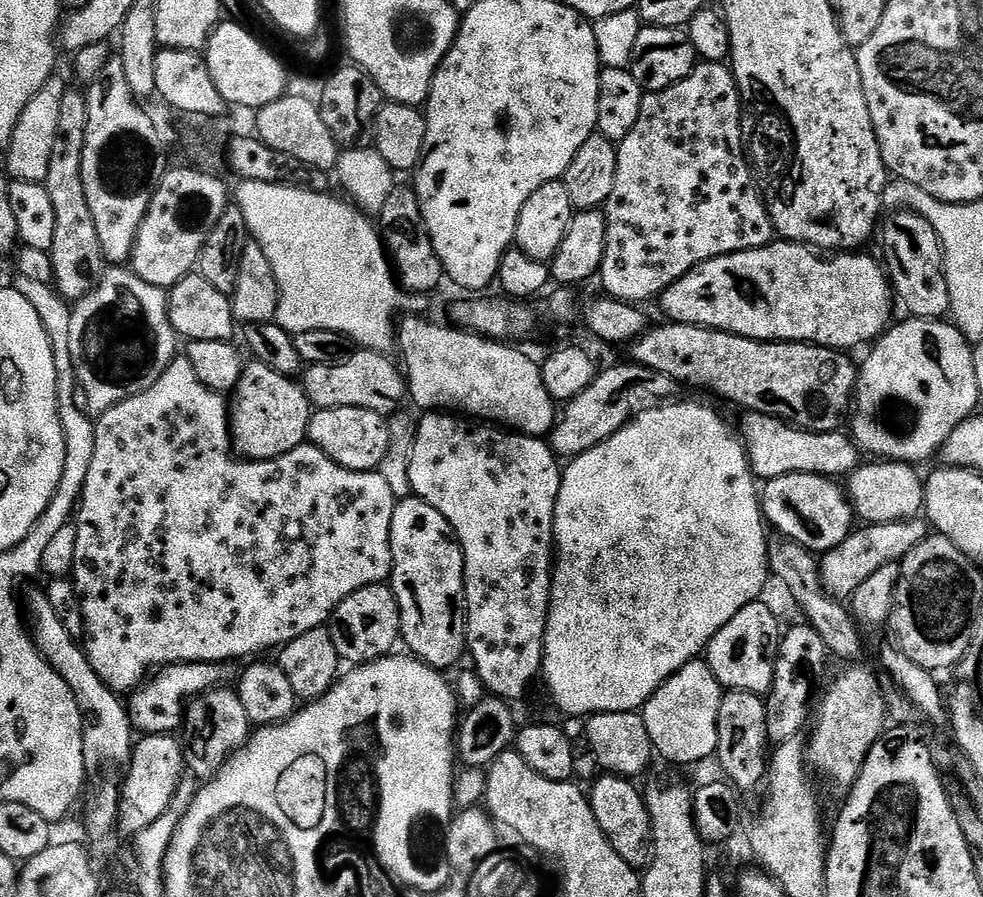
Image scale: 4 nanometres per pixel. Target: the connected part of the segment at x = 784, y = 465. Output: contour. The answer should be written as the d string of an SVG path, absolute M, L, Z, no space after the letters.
M745 411L738 423L738 435L744 442L744 449L748 452L748 461L752 467L752 475L761 481L767 482L774 478L782 478L786 474L818 474L829 478L847 478L852 471L860 467L862 453L851 437L843 431L834 432L807 432L804 428L797 428L780 420L777 416L767 416L761 412Z

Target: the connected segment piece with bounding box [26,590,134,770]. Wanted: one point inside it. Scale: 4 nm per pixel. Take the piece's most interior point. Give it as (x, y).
(108, 733)

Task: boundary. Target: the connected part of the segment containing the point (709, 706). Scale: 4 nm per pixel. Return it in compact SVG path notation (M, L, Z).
M700 658L691 660L682 670L675 672L669 680L644 703L642 715L646 722L646 730L650 733L655 755L672 764L700 764L703 760L712 760L718 746L718 710L722 689L718 678L710 670L710 666Z

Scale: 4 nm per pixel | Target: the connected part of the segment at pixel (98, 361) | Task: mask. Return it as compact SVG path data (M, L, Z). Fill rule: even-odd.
M111 265L88 295L73 305L70 320L70 350L76 379L88 396L89 413L101 416L118 402L149 388L177 357L180 338L170 326L167 291L143 282L129 267Z

